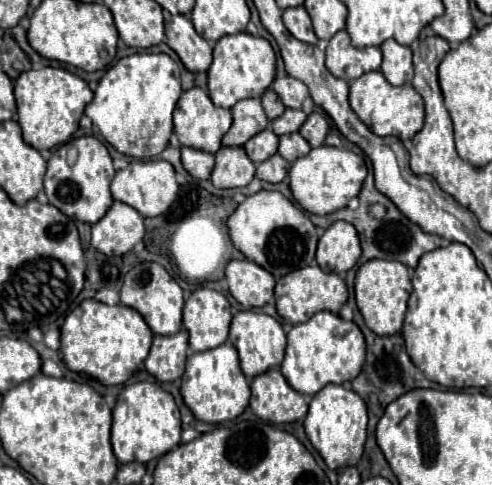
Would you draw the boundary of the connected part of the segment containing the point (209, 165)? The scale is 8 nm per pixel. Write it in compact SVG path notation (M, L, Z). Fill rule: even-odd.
M182 147L182 165L196 179L210 179L214 169L214 155L192 147Z

